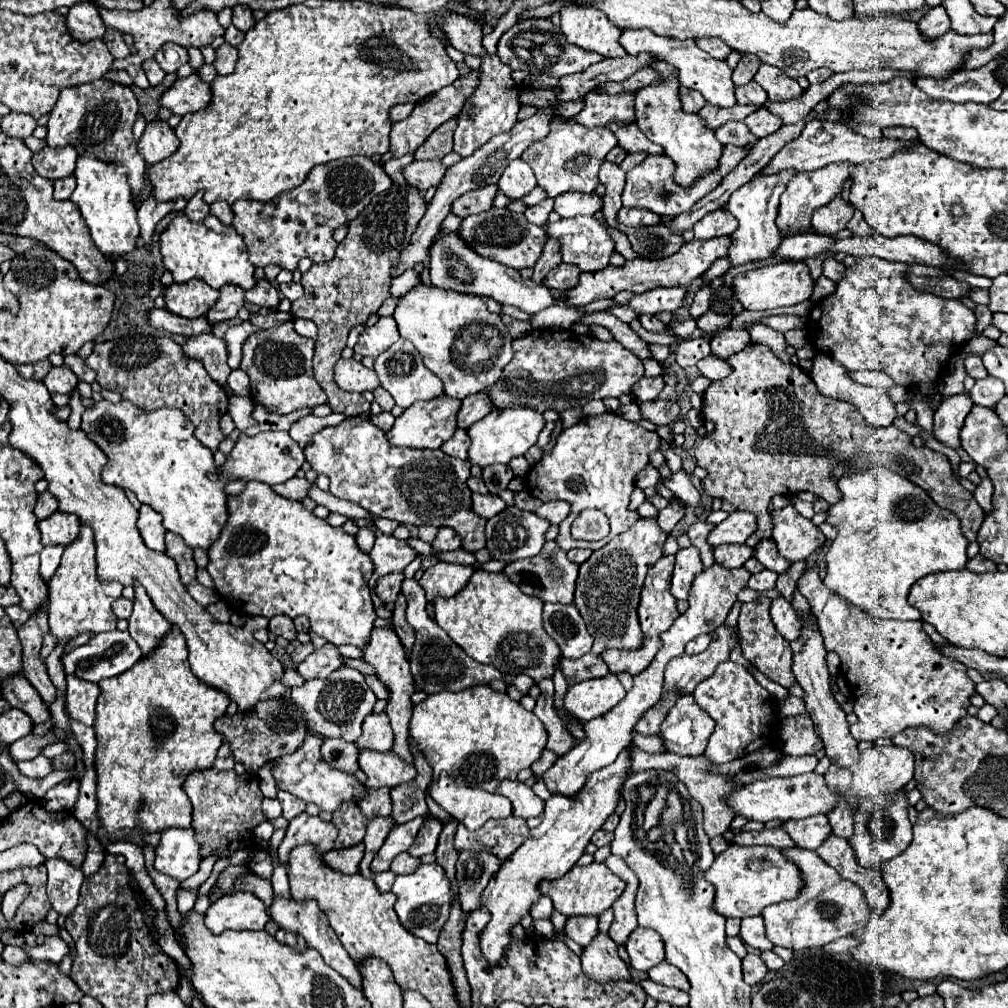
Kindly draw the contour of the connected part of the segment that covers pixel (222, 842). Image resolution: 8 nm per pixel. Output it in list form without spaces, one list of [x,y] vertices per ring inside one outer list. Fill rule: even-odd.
[[[206,768],[198,772],[190,772],[190,778],[184,782],[184,792],[192,802],[192,830],[196,832],[196,840],[202,846],[202,858],[212,852],[218,856],[228,856],[236,850],[252,846],[254,828],[266,820],[262,814],[262,792],[258,788],[258,776],[252,772],[236,774],[234,770],[220,772],[216,768]]]

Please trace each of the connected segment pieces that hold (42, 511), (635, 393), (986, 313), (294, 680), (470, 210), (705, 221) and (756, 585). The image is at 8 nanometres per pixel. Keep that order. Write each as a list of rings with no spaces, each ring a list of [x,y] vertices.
[[[46,490],[38,496],[38,502],[36,502],[36,508],[34,508],[34,514],[38,520],[44,520],[48,518],[50,514],[54,514],[58,510],[58,500]]]
[[[656,376],[656,378],[640,378],[634,384],[634,388],[632,388],[630,394],[632,394],[632,398],[638,404],[642,404],[646,400],[656,400],[658,394],[662,392],[662,388],[664,388],[664,380],[660,376]]]
[[[976,306],[974,310],[976,314],[976,320],[978,320],[978,328],[974,330],[974,334],[982,334],[986,326],[990,326],[990,320],[992,320],[992,312],[988,306]]]
[[[284,666],[284,676],[282,676],[282,684],[286,684],[288,688],[294,688],[294,686],[302,686],[304,684],[304,678],[290,666]]]
[[[494,184],[478,188],[478,190],[470,190],[470,192],[462,194],[458,200],[454,200],[450,212],[456,214],[458,218],[466,218],[470,214],[488,212],[492,208],[492,200],[494,200],[496,192],[498,192],[498,188]]]
[[[714,210],[712,214],[706,214],[702,220],[694,224],[694,236],[696,238],[714,238],[732,234],[738,226],[738,220],[728,210]]]
[[[762,570],[762,572],[758,572],[758,574],[752,574],[752,576],[750,576],[750,580],[748,580],[748,588],[750,588],[750,590],[756,590],[756,592],[770,590],[770,588],[774,588],[776,578],[778,578],[778,574],[776,574],[776,572]]]

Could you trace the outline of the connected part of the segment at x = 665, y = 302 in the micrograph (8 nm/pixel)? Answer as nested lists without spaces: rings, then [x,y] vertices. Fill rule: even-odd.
[[[674,286],[674,288],[654,288],[644,294],[636,294],[630,302],[630,308],[634,308],[640,314],[658,314],[658,312],[676,312],[682,308],[686,296],[684,286]]]

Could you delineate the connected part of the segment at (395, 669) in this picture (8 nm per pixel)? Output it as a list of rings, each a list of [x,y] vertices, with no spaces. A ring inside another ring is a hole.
[[[374,628],[368,646],[362,648],[364,652],[364,660],[370,662],[376,668],[378,678],[386,684],[386,688],[390,690],[390,700],[386,704],[386,714],[390,718],[392,730],[394,730],[394,746],[392,752],[396,752],[398,756],[402,756],[402,760],[412,762],[412,754],[408,750],[408,724],[410,724],[410,716],[412,716],[412,702],[410,696],[414,692],[414,680],[410,674],[410,666],[408,666],[408,658],[404,652],[404,646],[400,644],[400,638],[396,636],[396,632],[392,628]]]

